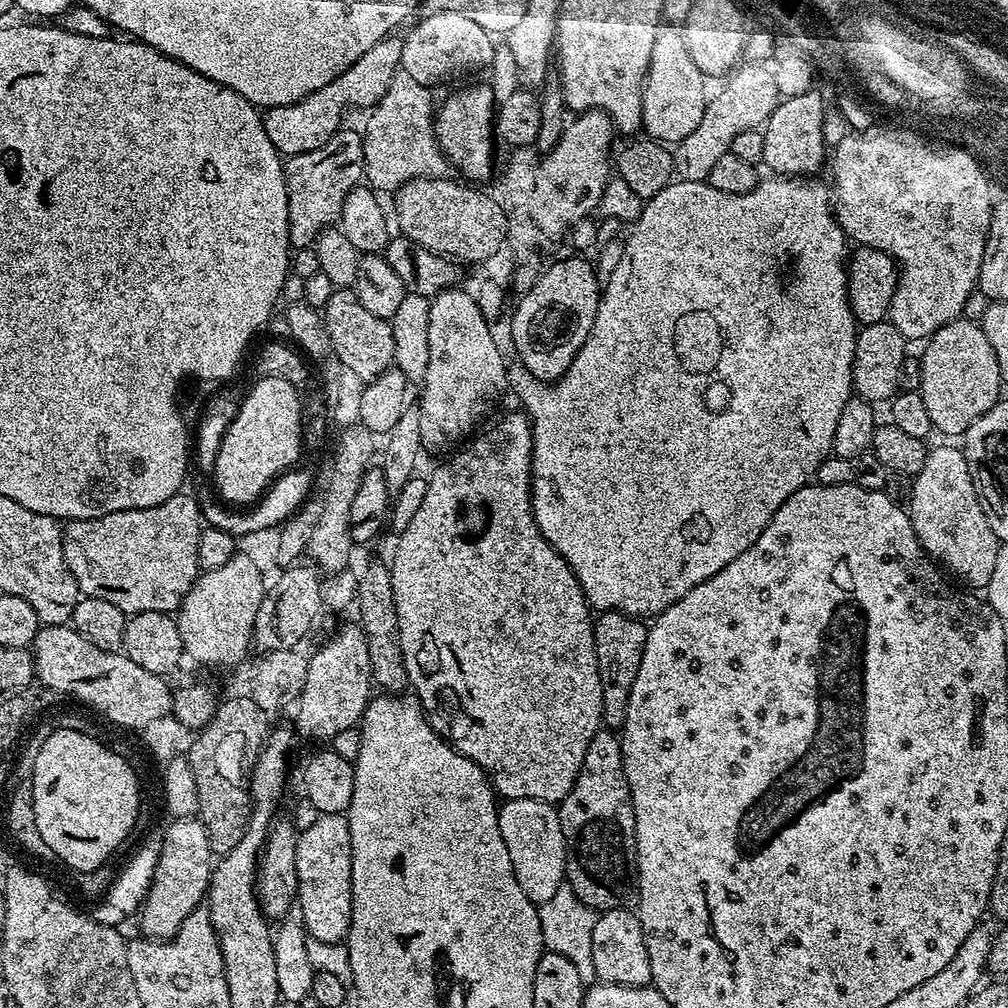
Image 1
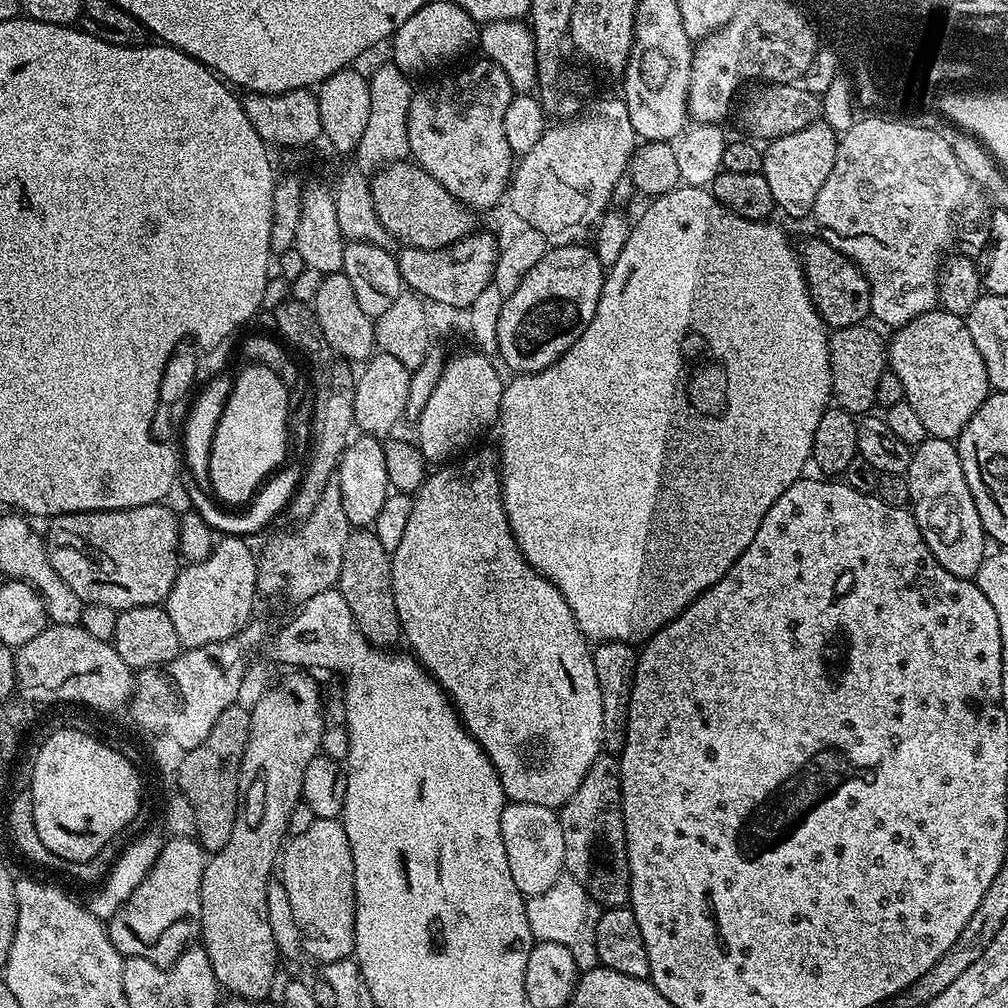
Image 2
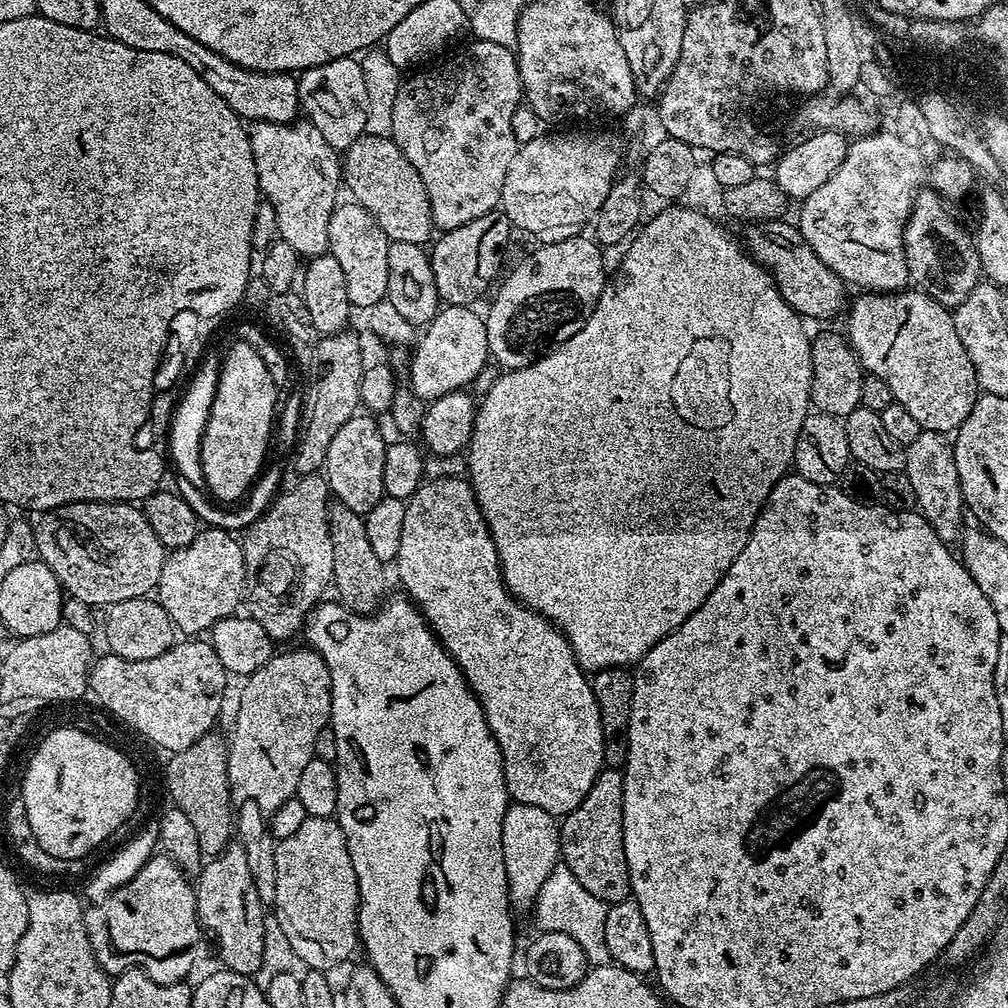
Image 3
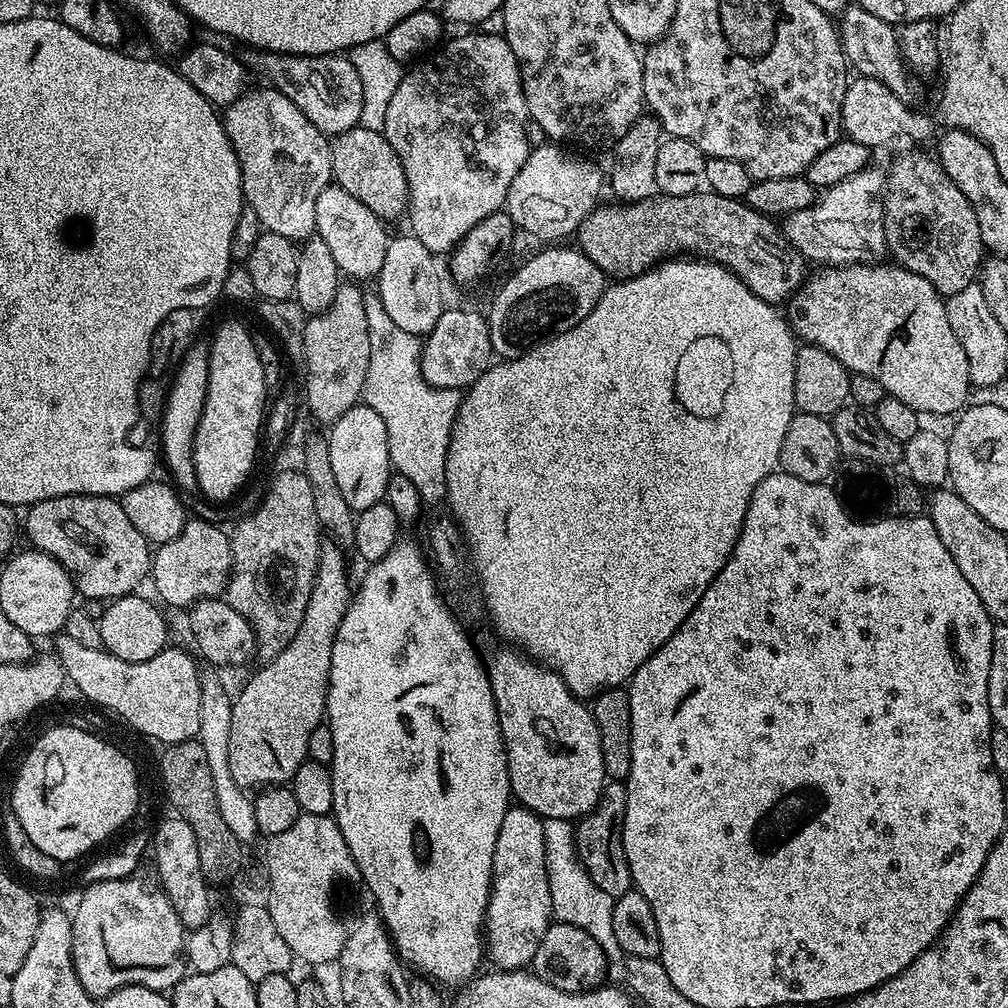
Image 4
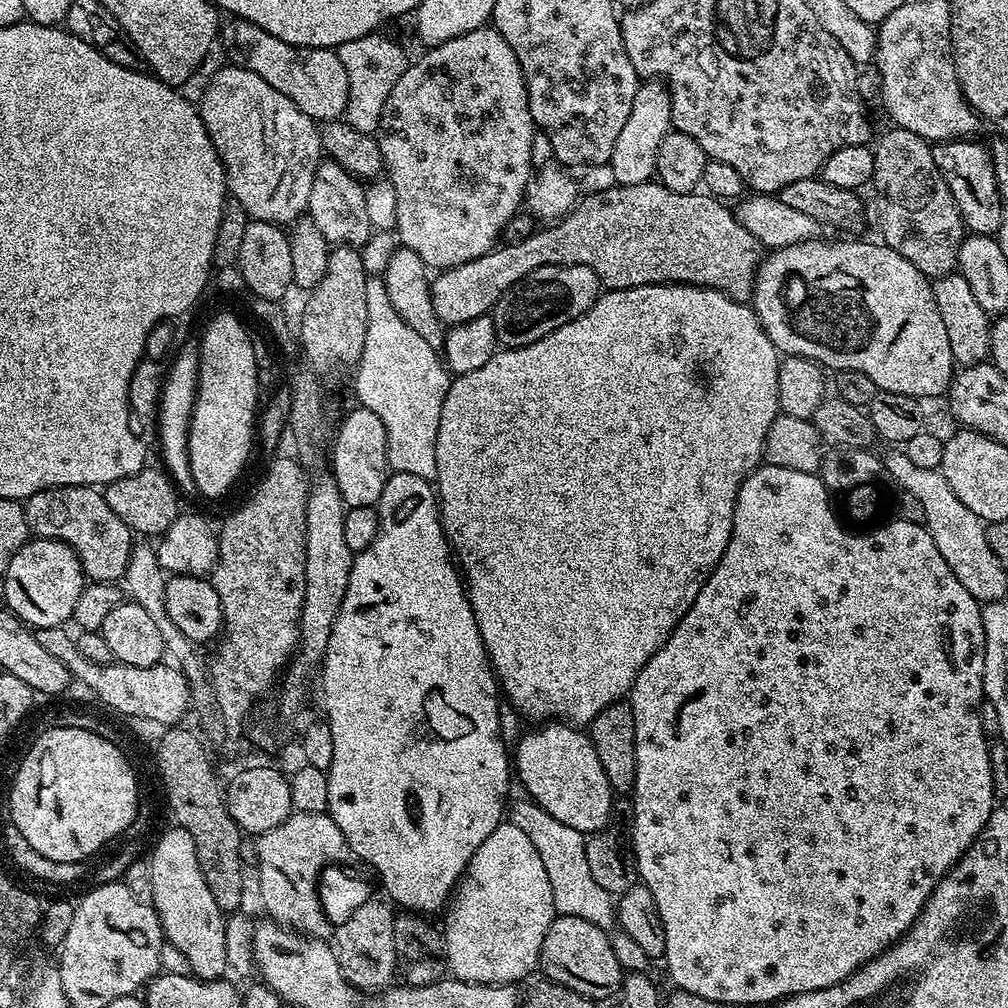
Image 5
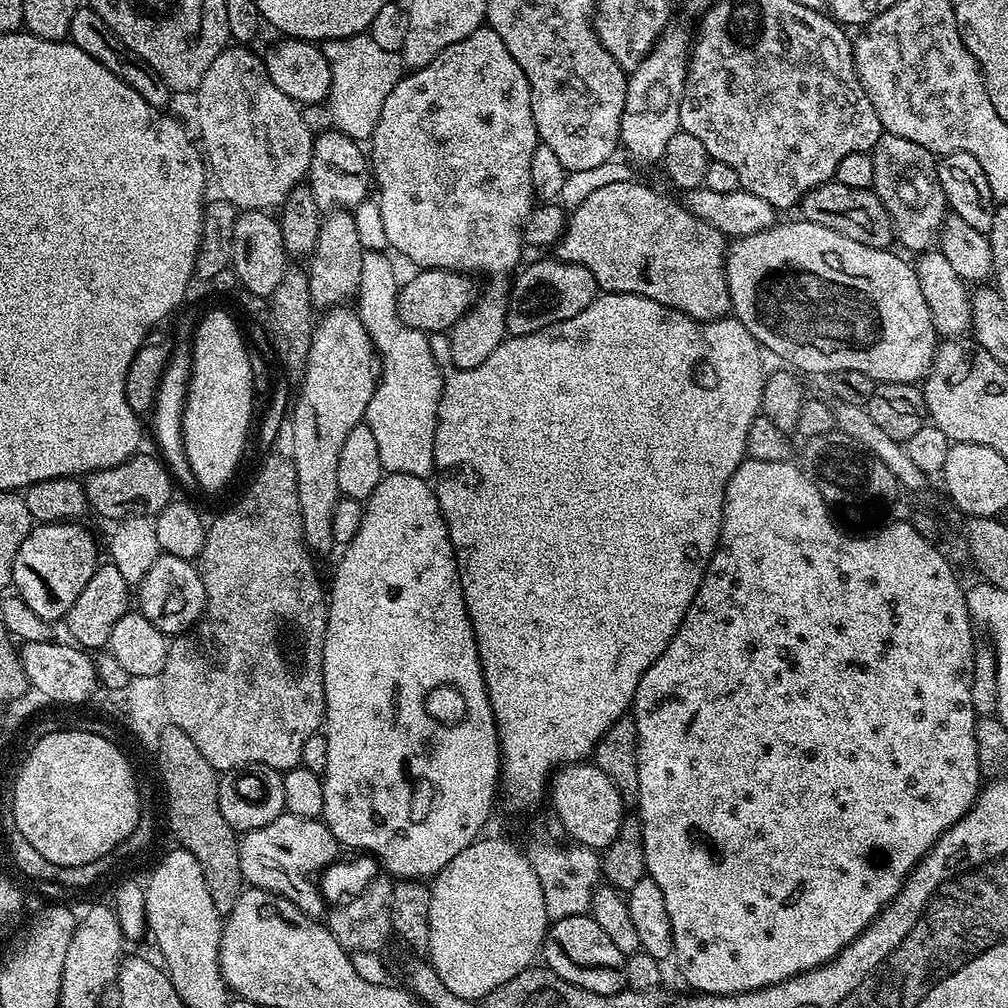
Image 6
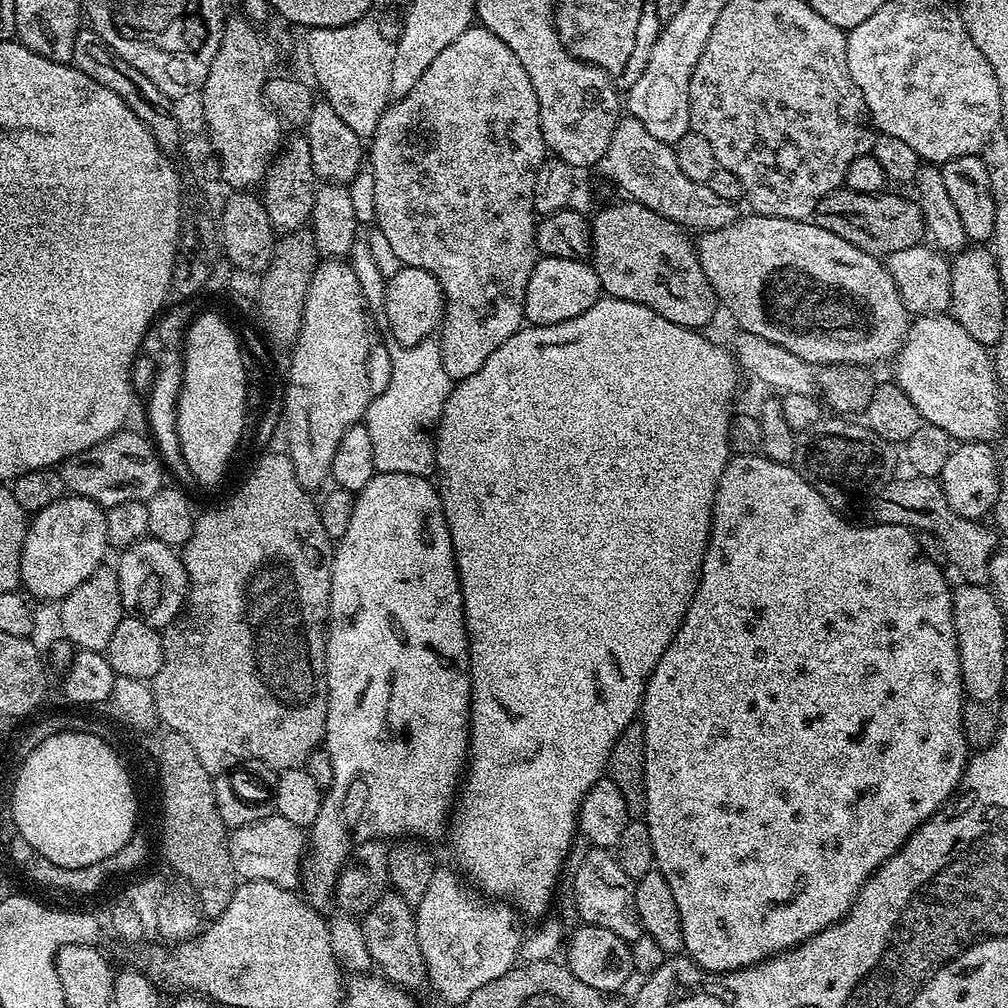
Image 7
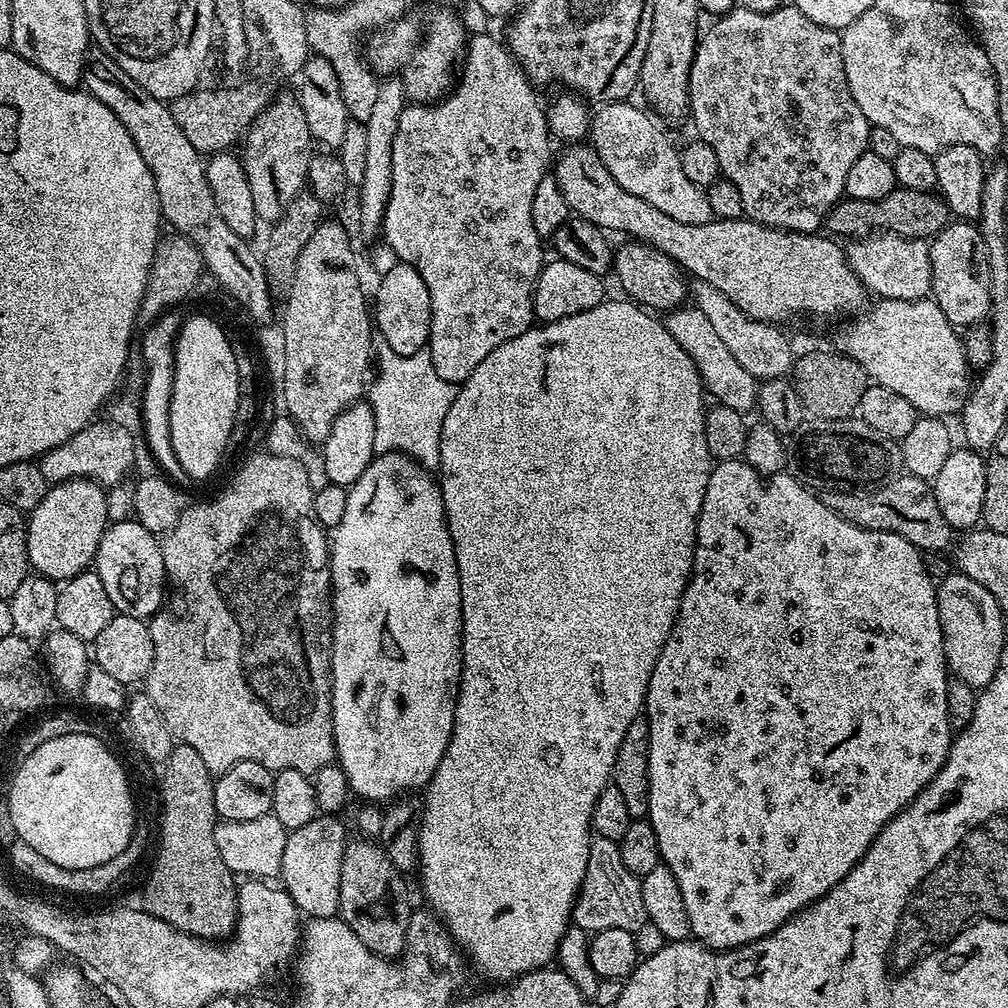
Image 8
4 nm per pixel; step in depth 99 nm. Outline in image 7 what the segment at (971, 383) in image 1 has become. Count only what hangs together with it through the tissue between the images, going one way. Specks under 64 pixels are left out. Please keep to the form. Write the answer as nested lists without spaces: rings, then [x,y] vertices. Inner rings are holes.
[[[755,214],[741,215],[730,226],[722,226],[718,230],[704,230],[695,237],[696,257],[702,266],[702,274],[710,282],[710,286],[716,291],[716,299],[721,305],[728,307],[730,315],[736,319],[736,328],[741,332],[749,332],[758,335],[759,338],[772,342],[792,354],[796,354],[802,361],[813,365],[825,364],[863,364],[876,366],[879,360],[891,361],[904,344],[910,323],[910,313],[902,302],[898,286],[894,278],[888,273],[888,265],[881,257],[866,254],[866,250],[858,250],[850,242],[838,238],[830,230],[822,230],[822,226],[806,220],[791,220],[790,218],[774,218],[773,216],[757,216]]]

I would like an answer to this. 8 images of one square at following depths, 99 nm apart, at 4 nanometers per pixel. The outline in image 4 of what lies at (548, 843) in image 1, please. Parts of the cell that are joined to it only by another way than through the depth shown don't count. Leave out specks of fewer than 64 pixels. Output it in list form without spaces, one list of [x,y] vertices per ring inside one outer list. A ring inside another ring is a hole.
[[[523,806],[509,807],[506,818],[502,818],[502,830],[498,830],[498,842],[494,850],[492,867],[492,893],[484,915],[486,933],[486,956],[492,959],[497,969],[524,970],[529,967],[554,917],[550,906],[550,882],[546,874],[546,846],[544,845],[544,820]]]

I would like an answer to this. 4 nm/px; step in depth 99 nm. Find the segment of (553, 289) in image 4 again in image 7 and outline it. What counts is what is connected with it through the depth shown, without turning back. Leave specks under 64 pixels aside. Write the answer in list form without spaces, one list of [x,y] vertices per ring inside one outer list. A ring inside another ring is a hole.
[[[540,256],[530,274],[530,282],[526,282],[524,318],[532,326],[550,326],[566,322],[570,318],[578,318],[578,314],[586,314],[586,310],[590,310],[590,306],[594,306],[594,302],[601,299],[601,296],[600,279],[591,263]]]

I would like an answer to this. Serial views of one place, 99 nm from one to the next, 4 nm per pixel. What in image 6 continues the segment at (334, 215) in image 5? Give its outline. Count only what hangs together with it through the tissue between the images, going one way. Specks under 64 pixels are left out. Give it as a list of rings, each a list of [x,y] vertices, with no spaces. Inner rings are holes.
[[[329,130],[312,141],[310,166],[306,187],[312,192],[314,202],[321,210],[356,210],[368,196],[368,187],[374,184],[369,157],[359,143],[346,134]]]

